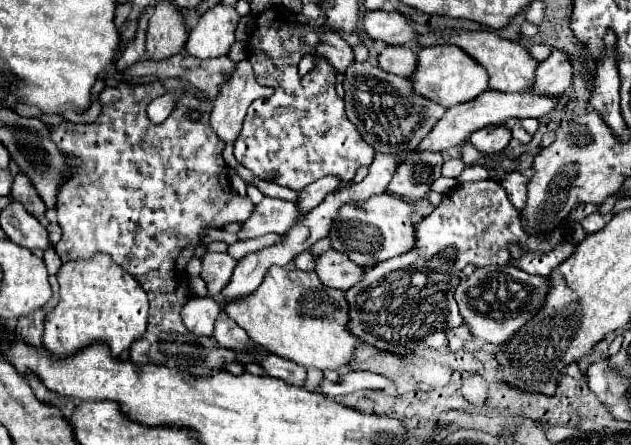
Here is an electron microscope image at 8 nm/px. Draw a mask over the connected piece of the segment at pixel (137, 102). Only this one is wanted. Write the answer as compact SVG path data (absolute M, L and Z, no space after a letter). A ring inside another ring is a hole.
M161 82L131 86L119 84L115 88L105 88L99 94L101 114L95 122L73 124L61 122L49 126L51 140L57 144L59 152L67 156L67 166L71 174L57 194L57 220L63 230L61 240L55 244L55 252L61 256L61 262L89 258L97 250L105 250L113 260L123 266L147 292L149 296L149 324L145 334L133 342L129 348L131 360L135 364L159 364L171 370L183 370L195 376L207 376L223 368L225 360L233 360L233 352L217 346L217 340L197 338L181 322L181 308L189 300L187 272L185 266L193 258L193 250L199 244L199 232L209 226L225 226L229 222L245 222L255 208L249 198L235 196L229 188L223 188L219 182L221 172L225 170L225 160L221 156L223 142L213 132L209 124L211 100L199 100L195 94L185 92L171 116L163 124L151 124L145 110L149 102L165 94ZM191 108L201 108L201 120L191 122L187 116Z

